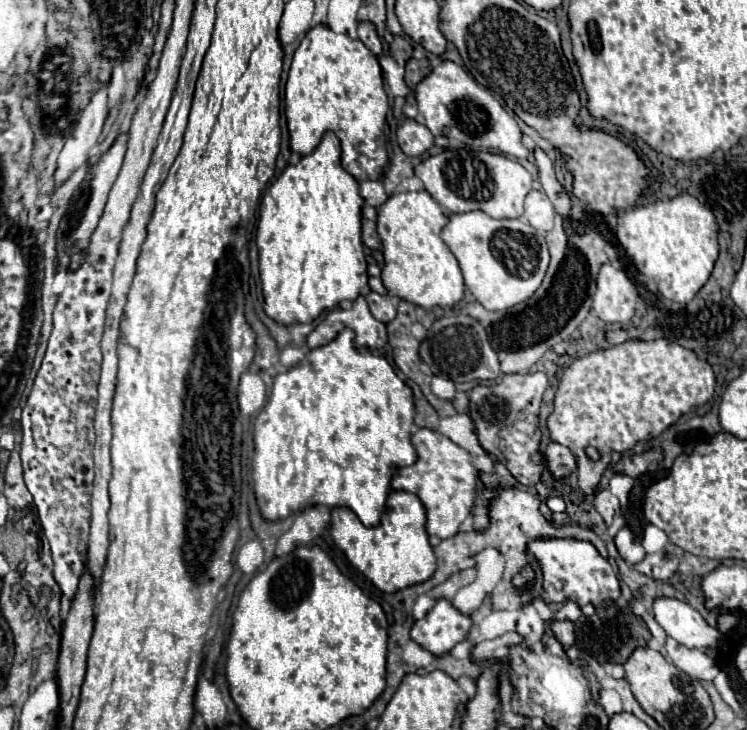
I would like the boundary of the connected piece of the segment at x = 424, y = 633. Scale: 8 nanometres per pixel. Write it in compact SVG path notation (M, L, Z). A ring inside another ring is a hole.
M438 600L424 618L414 622L410 636L434 656L442 656L468 636L470 626L468 616L460 614L448 600Z

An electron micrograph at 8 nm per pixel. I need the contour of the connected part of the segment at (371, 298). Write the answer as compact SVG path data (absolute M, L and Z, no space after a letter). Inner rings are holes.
M370 292L366 296L366 302L370 306L370 312L376 320L382 320L384 324L388 324L390 320L394 320L396 316L396 304L398 300L394 296L382 296L382 294L376 294L376 292Z

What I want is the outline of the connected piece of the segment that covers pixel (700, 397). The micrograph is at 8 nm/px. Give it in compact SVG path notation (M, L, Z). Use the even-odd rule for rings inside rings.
M630 340L582 356L564 370L554 412L548 418L550 438L572 450L578 458L578 484L584 494L592 494L610 464L610 452L626 452L634 444L662 434L682 414L704 406L712 398L714 388L714 370L696 352L668 340ZM588 446L600 452L600 460L586 456L584 448Z

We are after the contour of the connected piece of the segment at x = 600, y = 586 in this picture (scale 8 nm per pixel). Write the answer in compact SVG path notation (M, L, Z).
M536 538L528 544L528 550L540 562L544 574L544 602L558 604L564 600L574 600L580 606L594 604L596 608L606 606L606 602L620 596L620 584L614 568L590 542L574 538Z

